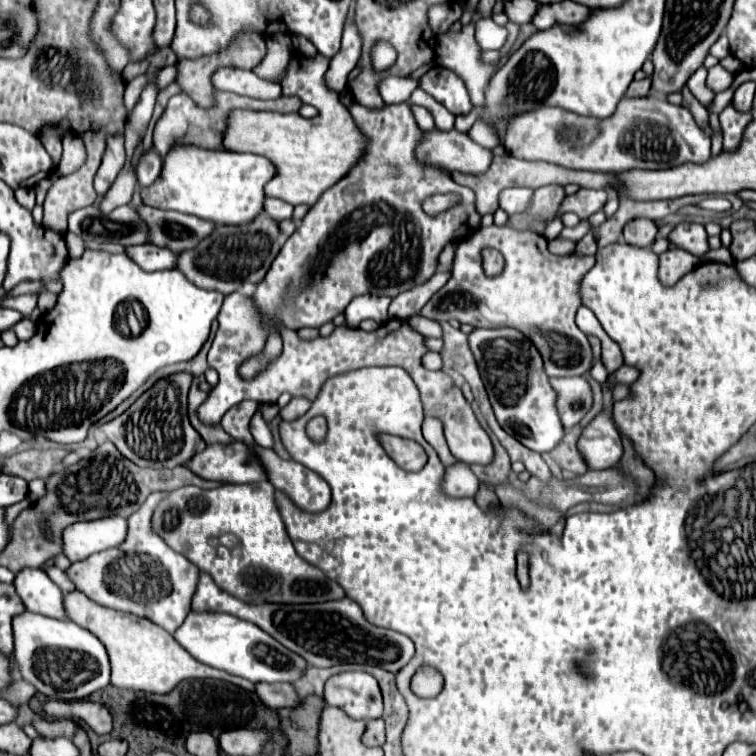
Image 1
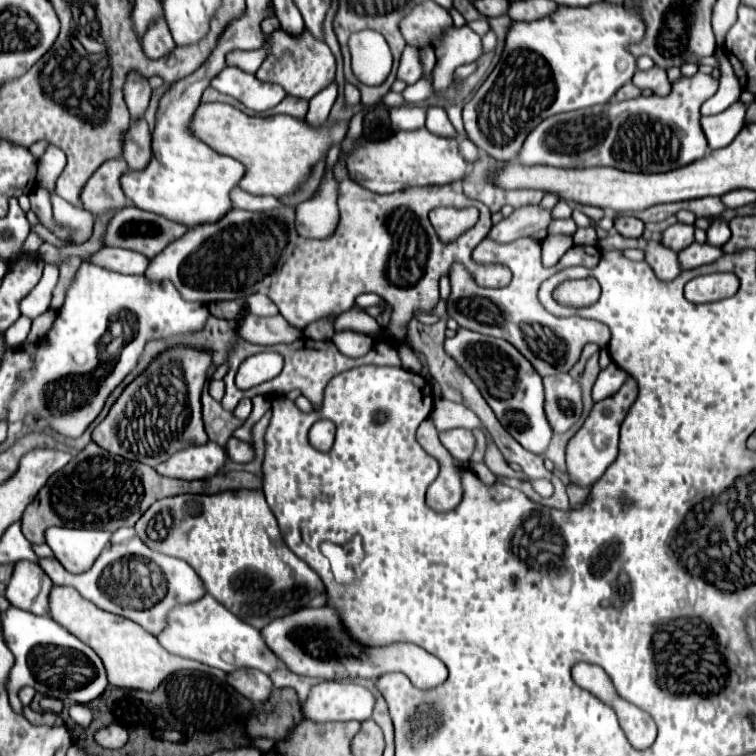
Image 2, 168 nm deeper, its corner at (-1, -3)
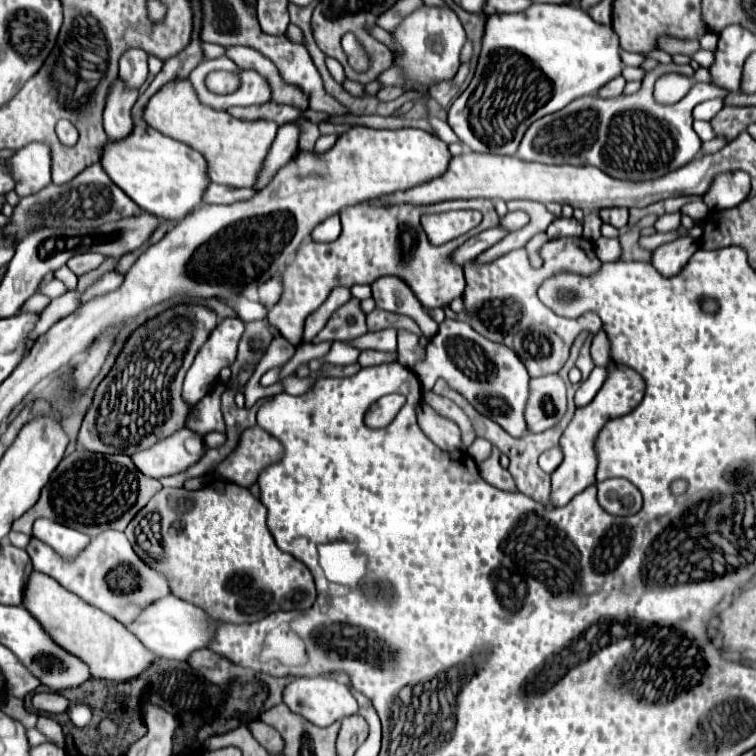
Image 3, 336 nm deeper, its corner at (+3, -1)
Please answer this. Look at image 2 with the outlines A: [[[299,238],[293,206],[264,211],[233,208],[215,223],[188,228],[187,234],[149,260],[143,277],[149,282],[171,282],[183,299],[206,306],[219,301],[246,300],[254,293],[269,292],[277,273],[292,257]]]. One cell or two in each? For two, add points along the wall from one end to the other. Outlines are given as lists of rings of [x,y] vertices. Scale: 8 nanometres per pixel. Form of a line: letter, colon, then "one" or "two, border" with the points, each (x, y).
A: one

